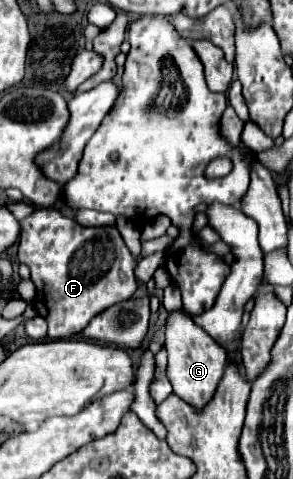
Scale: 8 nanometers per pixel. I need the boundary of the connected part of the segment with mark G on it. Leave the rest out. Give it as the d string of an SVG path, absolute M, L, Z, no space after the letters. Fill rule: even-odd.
M185 310L169 312L165 324L165 348L169 354L167 374L173 384L173 392L191 406L203 408L211 400L221 380L227 362L227 350L217 346L217 342L213 342L213 338L209 338L209 334L205 334L205 330L201 330L193 322L193 316L189 316Z

